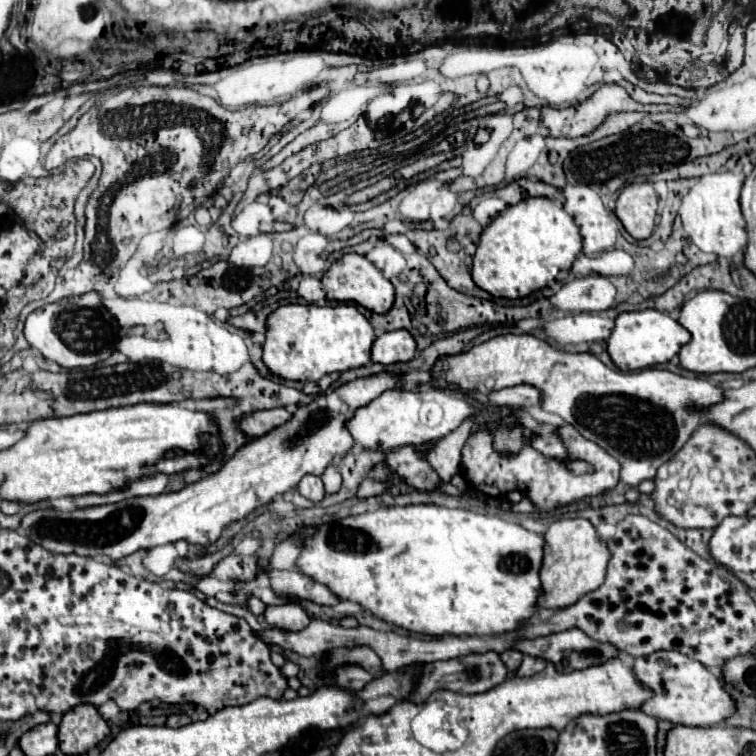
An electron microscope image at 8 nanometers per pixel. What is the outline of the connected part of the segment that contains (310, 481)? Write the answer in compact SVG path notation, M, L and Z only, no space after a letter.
M313 474L303 476L301 482L299 482L299 486L297 486L297 490L299 490L305 498L309 498L309 500L313 500L313 502L321 502L323 496L325 496L321 478L319 478L319 476L313 476Z

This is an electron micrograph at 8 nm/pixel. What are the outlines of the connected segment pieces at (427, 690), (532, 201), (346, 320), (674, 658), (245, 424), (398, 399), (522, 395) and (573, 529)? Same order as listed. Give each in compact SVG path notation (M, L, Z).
M485 652L485 654L467 654L467 656L459 656L447 662L431 662L423 668L423 674L419 678L419 684L415 688L415 694L411 694L409 700L413 702L425 702L427 696L435 690L451 690L451 692L463 692L463 694L479 694L479 692L487 692L493 686L497 686L499 682L503 682L507 678L507 668L501 660L501 656L497 652Z
M527 198L515 206L507 206L481 234L481 242L473 256L471 274L475 284L497 298L525 298L527 294L545 288L557 278L561 270L569 270L577 254L581 252L581 234L575 220L563 210L561 202L549 198Z
M287 304L273 310L265 324L263 362L269 372L279 378L317 382L325 374L359 368L371 360L375 332L353 304L335 304L325 308L315 304Z
M661 650L649 656L641 656L633 666L635 674L639 674L639 680L647 682L647 686L655 690L655 698L647 700L639 708L653 718L663 718L685 726L715 726L733 716L737 710L737 702L723 688L719 676L677 650Z
M271 408L271 410L259 410L241 420L241 430L249 436L265 436L273 428L285 424L291 420L291 414L285 408Z
M425 386L419 392L387 390L387 394L381 394L379 398L363 406L363 410L357 410L351 422L347 422L347 428L351 430L351 436L355 438L357 444L369 450L389 452L401 446L421 446L437 442L455 428L459 428L461 422L469 420L471 416L477 416L479 412L481 412L479 404L473 404L455 390L443 392L433 386Z
M527 384L491 392L487 398L491 404L501 408L529 408L529 406L537 406L537 402L541 400L539 392Z
M563 518L555 520L545 532L545 554L539 570L541 594L537 598L537 608L569 608L581 596L597 590L603 584L607 562L611 552L607 544L597 538L595 528L589 520L583 518Z

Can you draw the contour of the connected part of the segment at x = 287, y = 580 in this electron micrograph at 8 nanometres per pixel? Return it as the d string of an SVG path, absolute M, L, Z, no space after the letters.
M267 570L267 576L271 580L273 592L279 596L291 600L311 600L325 606L333 606L339 602L339 598L331 594L325 584L315 582L299 570Z

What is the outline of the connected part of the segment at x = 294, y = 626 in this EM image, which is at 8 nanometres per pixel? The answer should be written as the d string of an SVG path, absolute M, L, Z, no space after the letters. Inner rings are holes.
M279 604L279 606L267 606L265 610L265 624L267 626L279 626L281 630L303 630L311 618L303 610L301 604Z

